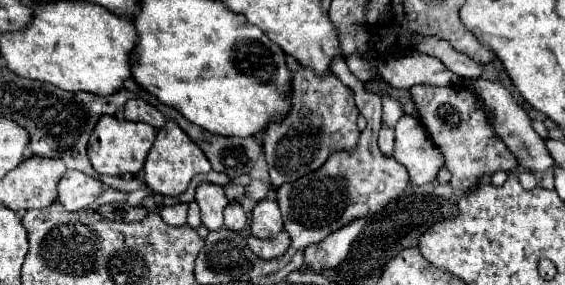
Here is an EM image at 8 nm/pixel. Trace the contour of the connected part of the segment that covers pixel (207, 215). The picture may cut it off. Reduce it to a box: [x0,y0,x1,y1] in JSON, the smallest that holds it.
[195,183,229,231]

